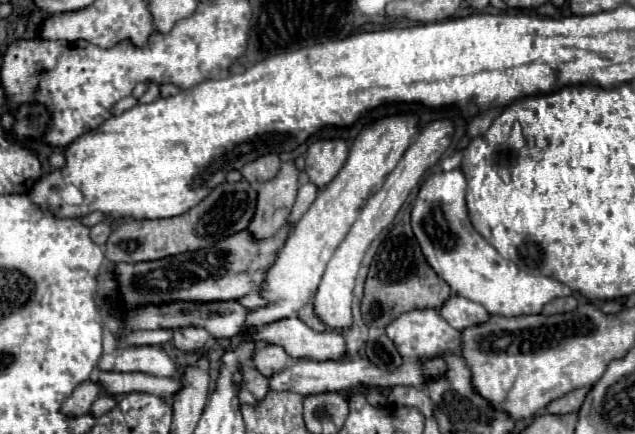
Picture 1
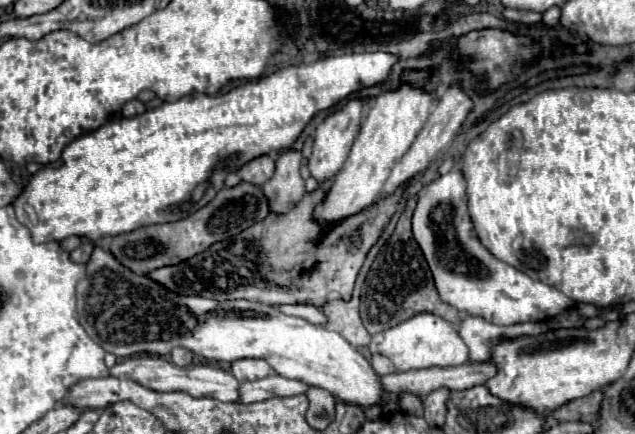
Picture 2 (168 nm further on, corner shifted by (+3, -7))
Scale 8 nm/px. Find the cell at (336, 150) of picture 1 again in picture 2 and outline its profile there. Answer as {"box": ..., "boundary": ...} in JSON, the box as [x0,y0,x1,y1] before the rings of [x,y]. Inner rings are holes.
{"box":[308,99,366,183],"boundary":[[[352,99],[348,101],[340,111],[332,113],[330,117],[324,119],[324,123],[320,123],[316,127],[316,135],[314,135],[314,147],[312,147],[312,155],[308,159],[308,169],[310,169],[310,175],[318,181],[318,183],[324,183],[324,181],[330,181],[344,165],[348,153],[350,153],[350,147],[352,147],[352,141],[358,133],[358,127],[362,123],[362,115],[364,115],[364,109],[366,109],[366,103],[364,101],[358,101],[358,99]]]}

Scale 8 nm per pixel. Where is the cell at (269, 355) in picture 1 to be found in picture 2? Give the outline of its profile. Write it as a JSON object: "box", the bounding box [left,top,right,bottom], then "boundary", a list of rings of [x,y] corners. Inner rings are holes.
{"box":[230,359,274,383],"boundary":[[[240,359],[240,361],[234,361],[230,365],[230,371],[242,383],[244,381],[262,379],[262,377],[268,377],[268,375],[274,375],[272,367],[264,359]]]}

